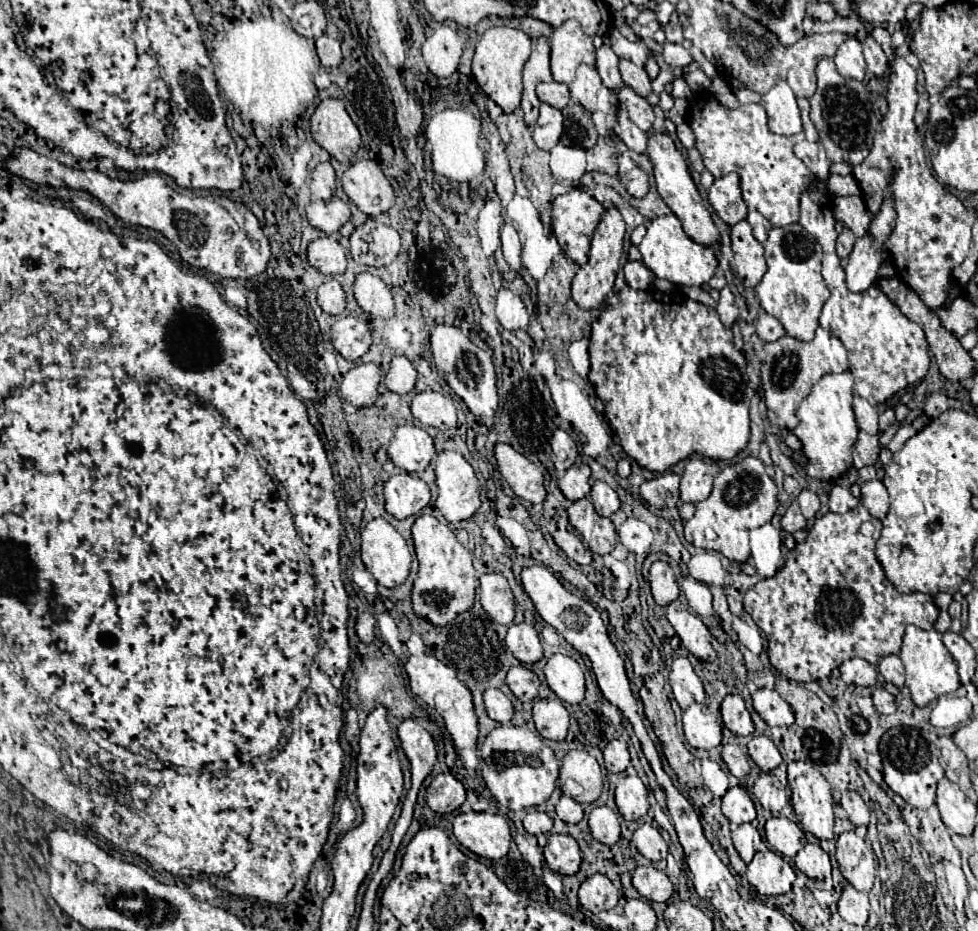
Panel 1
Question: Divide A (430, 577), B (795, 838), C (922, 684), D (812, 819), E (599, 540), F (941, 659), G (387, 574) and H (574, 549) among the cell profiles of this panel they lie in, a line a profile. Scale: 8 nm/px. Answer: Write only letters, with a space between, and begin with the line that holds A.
A
B
C F
D
E
G
H

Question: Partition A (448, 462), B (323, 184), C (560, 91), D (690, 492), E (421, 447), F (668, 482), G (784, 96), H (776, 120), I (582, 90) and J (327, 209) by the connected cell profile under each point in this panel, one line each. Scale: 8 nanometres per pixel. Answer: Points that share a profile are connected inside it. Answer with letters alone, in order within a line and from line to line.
A
B
C
D
E
F
G H
I
J

